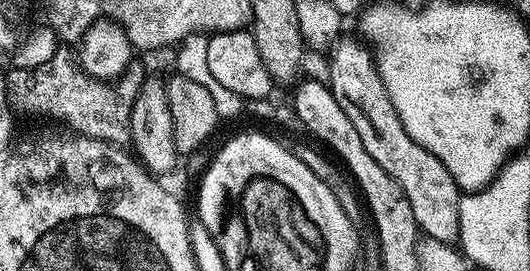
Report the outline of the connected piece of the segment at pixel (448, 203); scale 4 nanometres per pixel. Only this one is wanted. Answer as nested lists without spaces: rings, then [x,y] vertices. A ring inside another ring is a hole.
[[[338,40],[333,46],[329,57],[329,77],[327,84],[335,95],[339,107],[355,123],[355,131],[359,131],[359,139],[363,139],[363,147],[367,147],[367,155],[399,183],[405,192],[407,203],[411,203],[411,215],[415,215],[418,230],[426,238],[435,241],[453,243],[458,240],[457,232],[457,203],[459,190],[453,177],[403,127],[391,99],[387,95],[387,87],[383,83],[381,73],[377,69],[374,50],[369,50],[361,41]]]

